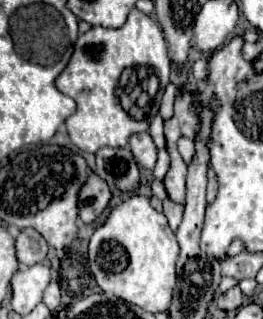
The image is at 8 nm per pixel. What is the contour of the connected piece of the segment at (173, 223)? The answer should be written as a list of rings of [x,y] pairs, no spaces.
[[[164,200],[164,216],[168,218],[168,224],[170,224],[170,228],[172,230],[176,230],[178,228],[178,224],[180,224],[180,220],[182,220],[182,206],[180,204],[174,204],[172,200]]]

